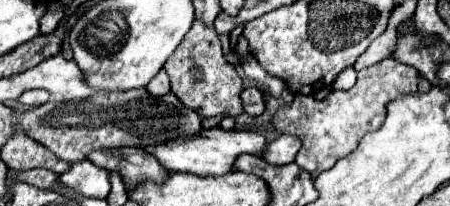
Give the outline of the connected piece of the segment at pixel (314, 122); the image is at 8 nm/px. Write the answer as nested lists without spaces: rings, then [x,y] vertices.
[[[387,57],[367,69],[361,69],[357,73],[357,83],[349,91],[331,91],[325,101],[315,101],[311,95],[295,95],[291,105],[283,105],[275,113],[273,125],[279,133],[297,135],[303,141],[295,163],[317,177],[321,171],[331,169],[339,159],[353,153],[361,137],[383,123],[387,115],[387,103],[403,93],[415,93],[417,83],[419,71],[415,67]]]

